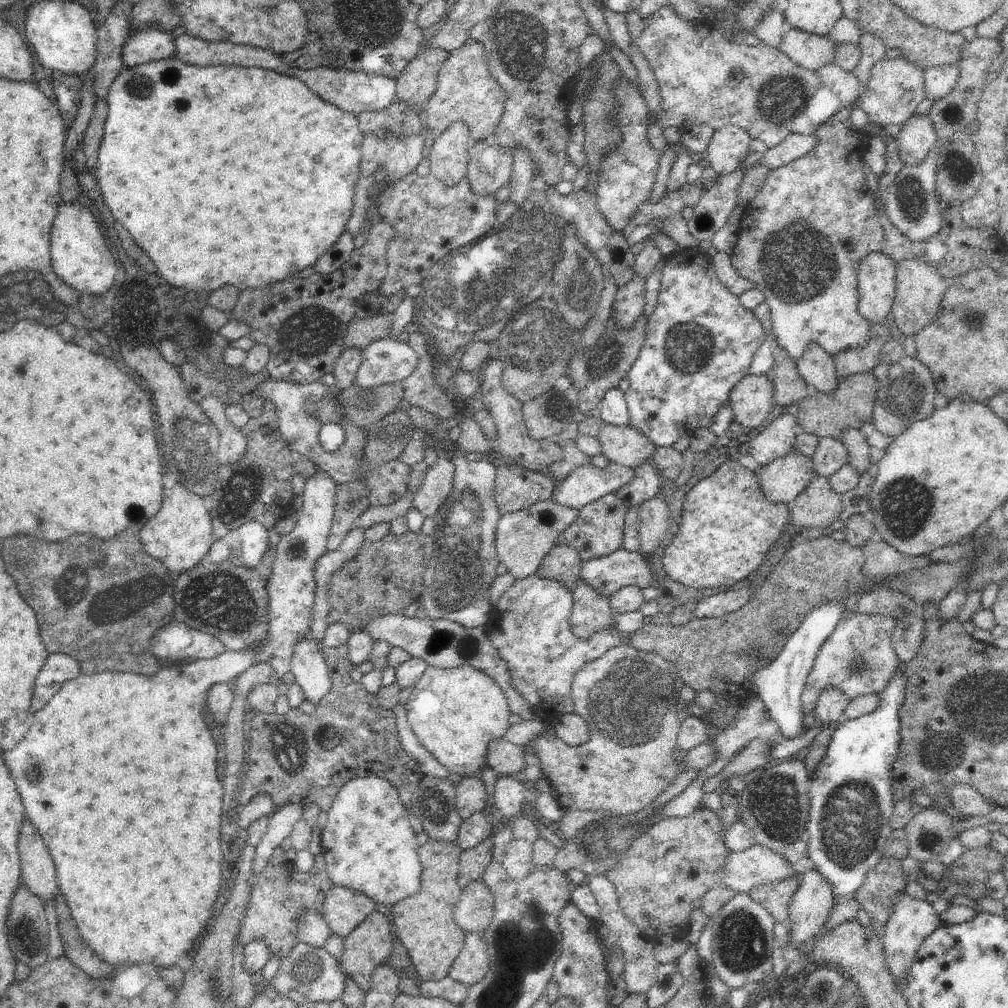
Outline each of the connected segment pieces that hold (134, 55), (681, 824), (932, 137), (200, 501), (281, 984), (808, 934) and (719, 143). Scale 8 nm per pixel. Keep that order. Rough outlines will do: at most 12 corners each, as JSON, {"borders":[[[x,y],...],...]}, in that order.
{"borders":[[[135,30],[123,48],[125,69],[172,59],[172,32]],[[699,806],[622,845],[604,876],[642,935],[674,936],[720,880]],[[929,115],[910,117],[897,140],[900,160],[917,167],[937,140]],[[180,482],[138,537],[176,582],[214,540],[208,500]],[[299,942],[270,984],[304,1003],[340,999],[341,959]],[[816,869],[802,875],[789,906],[790,946],[822,932],[836,905]],[[747,130],[714,131],[702,157],[722,177],[745,164]]]}

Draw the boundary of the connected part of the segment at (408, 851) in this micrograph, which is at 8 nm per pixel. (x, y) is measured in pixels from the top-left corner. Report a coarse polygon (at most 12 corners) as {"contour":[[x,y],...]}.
{"contour":[[388,779],[347,782],[321,852],[334,885],[392,906],[424,867]]}

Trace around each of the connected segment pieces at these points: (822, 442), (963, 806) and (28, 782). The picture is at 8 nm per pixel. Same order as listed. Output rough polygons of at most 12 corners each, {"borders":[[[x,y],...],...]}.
{"borders":[[[840,439],[819,440],[811,459],[828,479],[847,463]],[[969,784],[949,789],[963,818],[986,816],[996,808]],[[306,481],[269,637],[78,675],[2,758],[75,925],[186,964],[220,888],[209,690],[312,636]]]}

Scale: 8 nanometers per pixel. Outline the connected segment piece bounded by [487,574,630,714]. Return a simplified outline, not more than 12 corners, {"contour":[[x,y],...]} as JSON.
{"contour":[[536,574],[493,605],[490,641],[532,707],[574,713],[576,672],[630,635],[578,638],[572,591]]}

